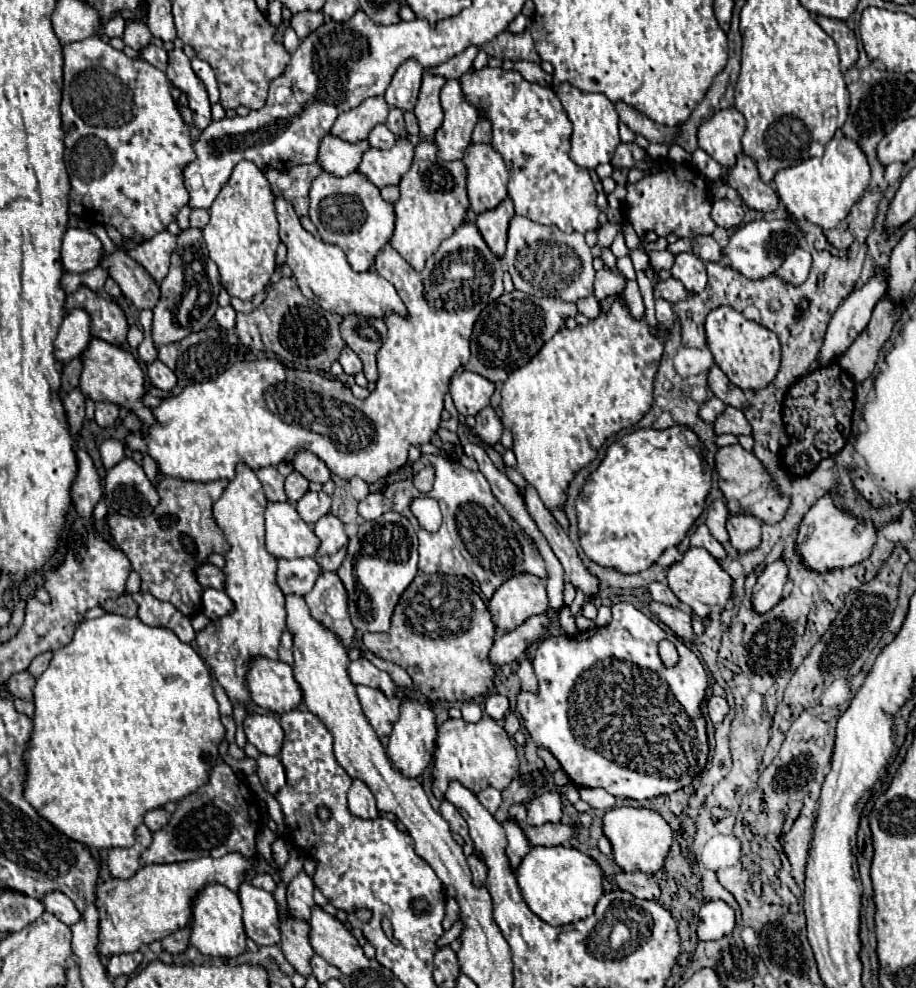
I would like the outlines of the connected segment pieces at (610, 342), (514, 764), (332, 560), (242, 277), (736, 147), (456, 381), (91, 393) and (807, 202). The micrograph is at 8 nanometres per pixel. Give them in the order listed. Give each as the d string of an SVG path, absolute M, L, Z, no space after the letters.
M650 295L650 299L644 299L644 305L646 315L642 321L634 321L626 303L616 301L608 313L600 313L600 317L588 325L560 329L550 341L544 343L530 363L510 373L502 385L502 425L510 429L514 437L512 451L518 461L516 469L538 491L540 499L550 511L564 507L570 481L580 469L594 461L598 447L602 447L610 435L636 425L648 413L654 401L654 375L660 365L664 343L648 329L650 325L656 325L654 297Z
M488 717L478 723L466 723L464 719L448 719L438 727L438 733L440 737L436 743L432 769L432 789L438 799L444 799L444 791L448 789L448 783L454 779L462 781L474 793L480 793L486 787L504 791L518 773L520 759L514 741L510 739L510 735L506 735L504 727L500 727L494 719Z
M328 513L318 519L318 523L314 525L314 533L322 541L314 559L320 563L322 571L338 571L338 567L344 561L346 547L348 547L344 523L338 517L334 517L332 513Z
M240 161L210 207L210 221L204 227L204 243L210 259L220 269L222 287L230 297L250 301L264 291L276 269L276 249L280 245L274 193L264 173L250 161Z
M734 107L722 109L698 129L698 147L716 159L724 169L730 169L742 151L740 139L743 140L744 126L743 115Z
M462 371L460 375L454 375L450 383L450 395L454 399L454 405L464 417L478 415L484 407L488 407L494 389L494 383L472 371Z
M98 337L90 339L90 345L86 349L86 353L82 355L84 361L84 369L80 375L80 389L94 401L106 401L106 403L114 403L118 407L124 407L132 413L136 413L136 417L146 425L154 425L154 409L152 407L142 407L142 395L148 393L148 385L146 385L146 375L144 369L138 361L138 357L124 347L116 347L112 343L106 343Z
M836 133L832 137L832 141L826 145L824 157L812 157L804 163L782 169L782 171L778 171L778 175L774 179L778 197L788 207L788 211L794 217L806 217L808 221L820 225L822 229L834 229L850 213L852 205L856 201L860 201L862 193L868 189L868 183L870 183L870 165L868 165L868 159L866 159L862 147L858 147L858 143L854 143L852 139L846 139L842 133Z

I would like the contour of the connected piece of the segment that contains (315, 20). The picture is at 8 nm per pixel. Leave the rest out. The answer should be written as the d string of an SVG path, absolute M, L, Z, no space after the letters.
M306 11L306 13L296 13L296 15L292 15L290 27L296 31L296 35L298 35L300 39L306 39L306 35L310 35L310 31L316 31L322 23L324 23L324 15L322 15L320 11L318 11L318 13Z

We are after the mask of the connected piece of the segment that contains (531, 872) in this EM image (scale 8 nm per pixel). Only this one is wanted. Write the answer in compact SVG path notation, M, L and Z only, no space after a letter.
M566 845L532 847L516 869L516 879L526 905L548 925L560 927L576 923L594 913L598 899L604 893L604 873L600 865L582 851Z

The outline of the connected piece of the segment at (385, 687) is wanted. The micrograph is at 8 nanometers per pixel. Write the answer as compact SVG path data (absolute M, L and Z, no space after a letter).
M368 659L352 661L348 667L348 673L350 673L354 685L366 685L366 687L380 689L388 699L392 699L398 691L396 683L390 679L390 675L386 671L380 671L378 667L374 667Z

